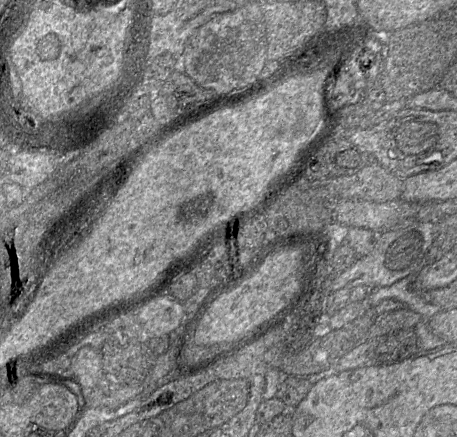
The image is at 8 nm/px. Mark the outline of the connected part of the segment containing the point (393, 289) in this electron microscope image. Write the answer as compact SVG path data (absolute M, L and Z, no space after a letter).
M409 277L390 286L372 288L368 297L368 307L375 307L385 299L395 299L404 303L407 308L419 313L424 319L430 319L441 311L440 306L424 300L412 290Z

